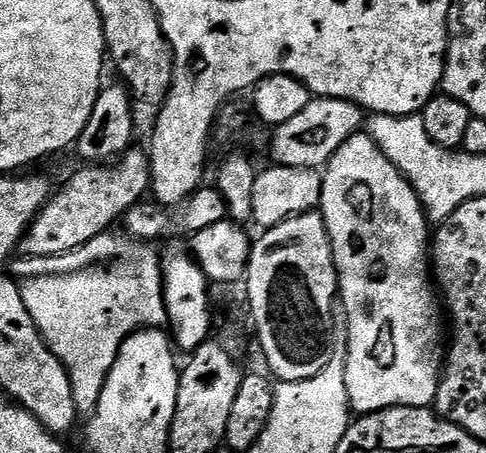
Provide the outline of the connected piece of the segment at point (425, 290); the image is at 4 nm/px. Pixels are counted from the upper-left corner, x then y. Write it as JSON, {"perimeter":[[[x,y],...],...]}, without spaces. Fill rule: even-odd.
{"perimeter":[[[360,131],[352,135],[348,141],[341,143],[341,147],[322,170],[323,190],[319,200],[319,209],[323,214],[323,222],[329,231],[329,239],[333,247],[335,270],[339,276],[341,290],[341,309],[347,312],[347,366],[345,367],[345,387],[347,400],[356,414],[375,413],[379,409],[393,409],[396,405],[411,405],[415,409],[425,409],[435,404],[435,396],[439,390],[439,379],[445,364],[445,337],[439,326],[439,309],[435,306],[437,293],[433,288],[432,278],[429,276],[429,222],[427,214],[423,212],[423,204],[415,193],[411,183],[403,178],[403,172],[383,154],[381,147],[370,135]]]}

